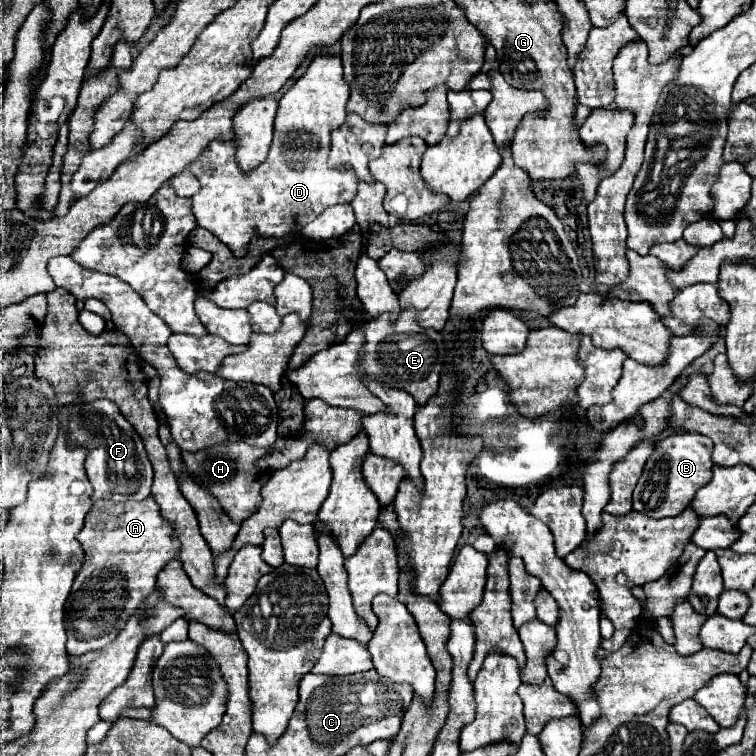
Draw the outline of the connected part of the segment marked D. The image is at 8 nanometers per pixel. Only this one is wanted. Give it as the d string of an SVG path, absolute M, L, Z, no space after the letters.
M319 55L313 59L309 69L297 83L281 97L279 111L275 117L275 135L271 143L271 151L267 159L255 167L253 171L243 171L237 165L235 157L235 145L231 141L211 141L205 153L205 159L209 159L209 173L201 163L191 163L187 169L199 179L201 191L193 195L193 215L197 219L197 225L211 231L221 243L225 243L235 257L243 257L247 253L247 245L251 237L285 237L287 233L301 231L303 223L309 223L315 219L325 207L331 207L333 203L349 203L353 195L357 193L357 177L347 167L329 167L329 133L333 127L339 127L345 121L345 103L349 99L349 85L343 79L343 67L341 59Z

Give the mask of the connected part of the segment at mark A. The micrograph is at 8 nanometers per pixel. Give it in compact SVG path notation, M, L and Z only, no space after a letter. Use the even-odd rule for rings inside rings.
M149 495L147 499L143 499L143 501L123 501L116 503L111 500L98 500L94 502L91 511L89 511L87 517L85 517L85 527L81 529L81 533L77 533L77 541L81 543L81 547L83 547L83 551L85 551L85 559L83 559L81 571L77 573L77 577L75 577L75 581L73 581L73 589L71 589L71 595L69 595L67 605L65 605L65 629L67 629L67 637L69 637L69 639L67 639L67 653L79 657L79 655L83 655L83 653L87 653L87 651L105 647L107 643L111 643L111 641L123 631L123 627L125 627L125 623L129 621L129 617L137 613L137 607L139 607L139 605L143 603L143 599L155 589L159 571L161 571L171 559L175 559L175 557L179 555L181 541L175 537L175 525L161 515L161 509L159 509L157 501L155 501L151 495Z

